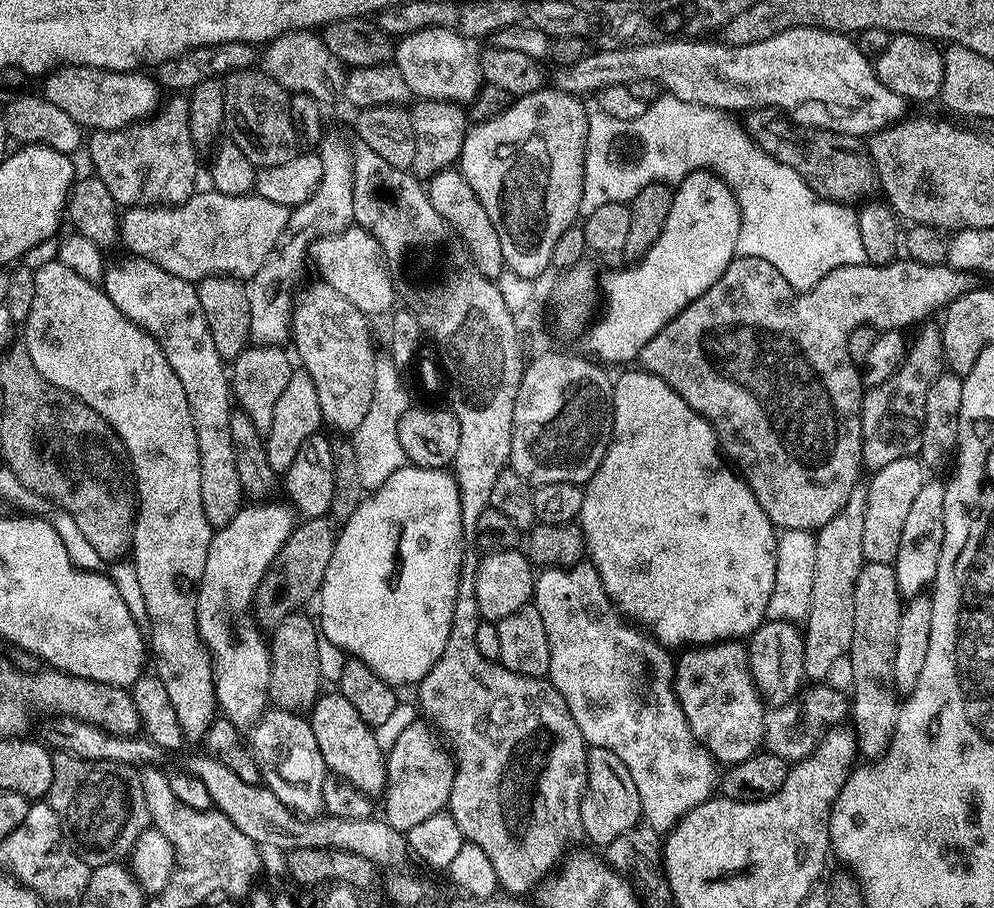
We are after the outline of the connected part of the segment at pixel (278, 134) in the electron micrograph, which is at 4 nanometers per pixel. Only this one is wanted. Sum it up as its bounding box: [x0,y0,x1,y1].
[224,68,298,169]

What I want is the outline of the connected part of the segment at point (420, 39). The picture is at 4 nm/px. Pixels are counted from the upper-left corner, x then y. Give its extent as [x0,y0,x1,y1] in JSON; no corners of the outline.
[394,28,481,106]

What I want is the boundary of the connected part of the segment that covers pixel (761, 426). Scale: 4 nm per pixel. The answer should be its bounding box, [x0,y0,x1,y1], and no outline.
[638,255,977,532]

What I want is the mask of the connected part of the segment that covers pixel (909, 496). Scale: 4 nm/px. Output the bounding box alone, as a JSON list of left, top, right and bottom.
[862,456,926,565]

